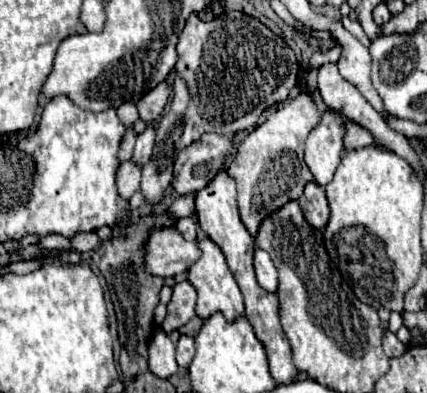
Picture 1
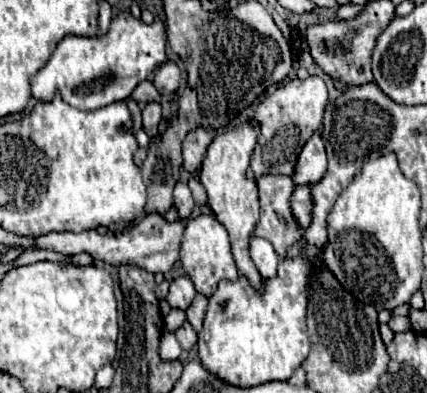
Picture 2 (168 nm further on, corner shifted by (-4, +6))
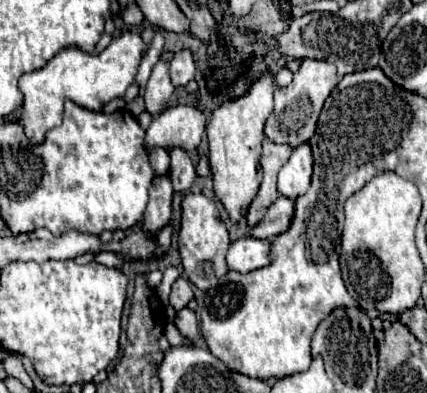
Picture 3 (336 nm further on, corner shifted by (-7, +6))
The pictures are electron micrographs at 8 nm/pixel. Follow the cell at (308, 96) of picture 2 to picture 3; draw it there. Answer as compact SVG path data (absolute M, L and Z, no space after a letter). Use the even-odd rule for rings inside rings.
M302 59L302 65L296 71L292 83L288 87L274 91L274 111L268 117L266 127L264 127L266 139L272 143L284 143L290 147L298 147L298 145L310 141L316 131L316 123L318 123L318 115L322 111L322 105L336 85L338 85L338 77L336 77L334 65L328 65L326 61Z

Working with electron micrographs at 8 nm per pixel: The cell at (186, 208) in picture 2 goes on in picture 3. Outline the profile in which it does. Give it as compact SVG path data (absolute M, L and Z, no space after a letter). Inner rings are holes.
M172 149L170 151L170 167L172 167L174 191L176 193L188 191L194 185L194 181L196 181L194 163L188 157L188 153L184 153L184 149Z

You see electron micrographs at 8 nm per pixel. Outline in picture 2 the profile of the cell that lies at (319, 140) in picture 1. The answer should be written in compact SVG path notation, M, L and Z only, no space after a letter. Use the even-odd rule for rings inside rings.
M315 133L305 147L301 149L293 173L293 183L295 185L315 185L321 181L321 177L327 171L327 155L325 155L325 145L321 139L321 133Z

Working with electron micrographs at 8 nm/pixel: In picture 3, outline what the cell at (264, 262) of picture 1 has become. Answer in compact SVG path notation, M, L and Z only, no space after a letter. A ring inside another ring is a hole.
M242 237L232 243L226 261L232 271L250 273L272 263L272 245L268 239Z

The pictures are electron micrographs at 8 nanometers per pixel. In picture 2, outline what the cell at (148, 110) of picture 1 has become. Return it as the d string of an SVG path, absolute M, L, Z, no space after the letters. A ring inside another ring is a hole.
M173 61L167 63L167 65L163 65L161 69L155 71L153 83L155 83L155 87L161 93L163 91L175 91L179 87L179 83L181 83L181 71L179 71L179 67Z

